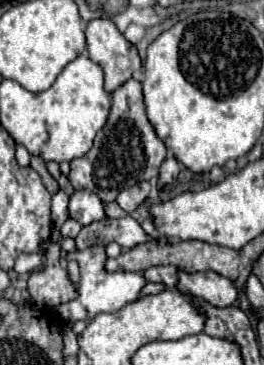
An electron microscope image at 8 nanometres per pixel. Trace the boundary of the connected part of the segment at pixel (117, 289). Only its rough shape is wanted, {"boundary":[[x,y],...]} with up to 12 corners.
{"boundary":[[105,247],[79,261],[79,297],[55,307],[65,321],[91,321],[139,297],[141,273],[105,269]]}

